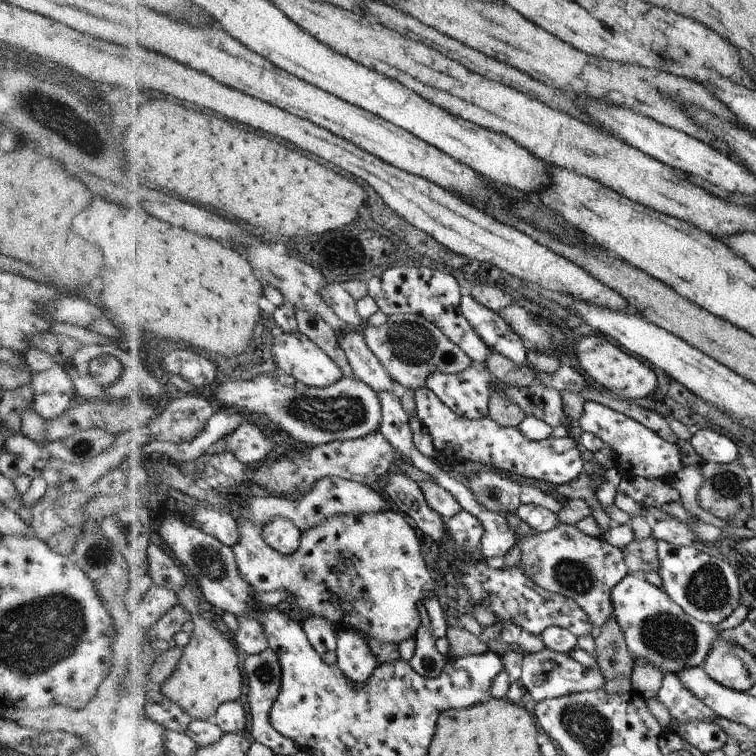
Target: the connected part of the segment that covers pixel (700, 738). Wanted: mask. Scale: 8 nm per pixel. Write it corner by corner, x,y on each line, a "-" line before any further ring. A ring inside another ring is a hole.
690,720
684,726
680,724
680,734
686,742
690,742
705,755
720,750
728,737
716,723
698,722
698,720

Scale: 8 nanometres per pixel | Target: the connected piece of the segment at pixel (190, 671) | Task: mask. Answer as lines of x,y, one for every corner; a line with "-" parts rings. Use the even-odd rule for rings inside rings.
207,618
198,620
194,638
183,648
184,656
178,670
162,687
162,692
194,719
211,720
222,705
240,701
244,694
244,674
238,650
216,627

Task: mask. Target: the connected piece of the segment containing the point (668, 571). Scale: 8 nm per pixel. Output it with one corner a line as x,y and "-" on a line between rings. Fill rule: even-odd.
659,540
658,555
661,558
660,570
662,590
666,592
692,618
718,626
724,622
740,604
740,588
736,570
718,557
708,556
694,548
694,545
676,546

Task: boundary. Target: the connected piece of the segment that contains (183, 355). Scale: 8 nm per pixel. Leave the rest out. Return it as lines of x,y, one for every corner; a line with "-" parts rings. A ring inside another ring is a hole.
176,350
176,352
171,352
167,356
152,355
161,359
162,363
165,365
167,374
180,374
194,387
204,387
209,391
216,383
218,383
218,366
216,366
212,360
206,359
206,356
202,356
202,354
194,352
194,350

